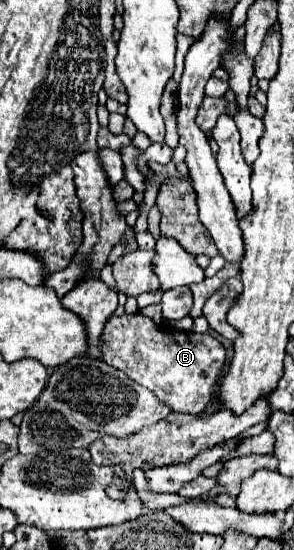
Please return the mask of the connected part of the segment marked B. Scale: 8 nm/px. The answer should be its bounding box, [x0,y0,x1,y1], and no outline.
[102,313,226,415]

